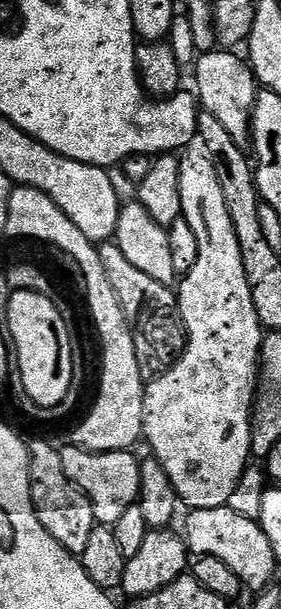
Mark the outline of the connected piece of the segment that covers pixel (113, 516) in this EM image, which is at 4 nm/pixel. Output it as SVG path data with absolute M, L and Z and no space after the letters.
M64 445L59 451L61 465L65 468L65 476L85 492L85 496L93 504L96 523L100 526L114 528L121 516L139 501L139 489L141 488L141 472L139 471L140 459L134 458L131 450L83 450L80 446Z

